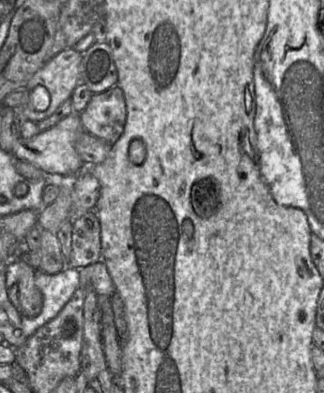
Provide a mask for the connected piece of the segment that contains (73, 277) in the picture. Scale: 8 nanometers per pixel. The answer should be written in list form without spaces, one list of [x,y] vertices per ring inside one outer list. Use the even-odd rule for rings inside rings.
[[[69,266],[54,275],[39,270],[39,275],[34,273],[34,280],[43,295],[43,307],[40,314],[34,318],[21,316],[22,329],[27,338],[63,309],[80,287],[80,273],[78,269]]]

